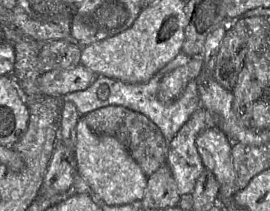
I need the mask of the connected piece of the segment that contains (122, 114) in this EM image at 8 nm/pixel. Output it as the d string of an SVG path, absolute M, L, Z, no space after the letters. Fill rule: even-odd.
M110 105L82 117L94 132L114 137L122 143L147 177L167 164L168 142L160 129L145 115L122 106Z

